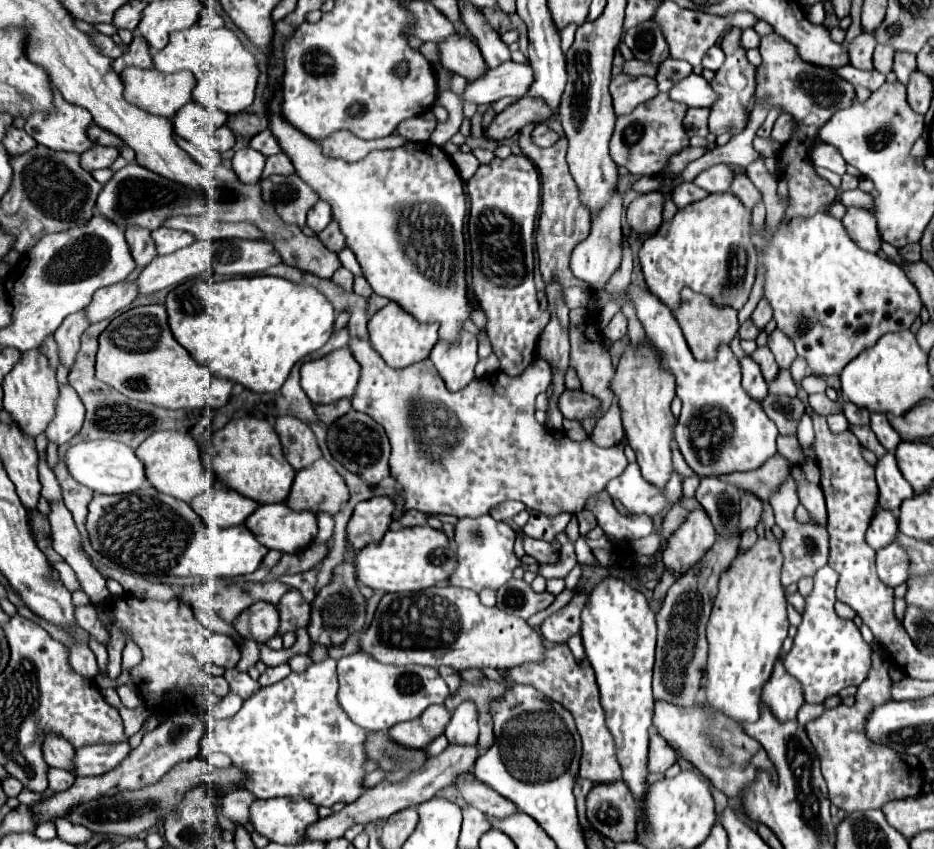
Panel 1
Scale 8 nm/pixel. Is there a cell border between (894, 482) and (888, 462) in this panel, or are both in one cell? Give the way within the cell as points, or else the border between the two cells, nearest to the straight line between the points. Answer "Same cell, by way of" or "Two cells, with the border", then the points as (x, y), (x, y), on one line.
Same cell, by way of (890, 473)

